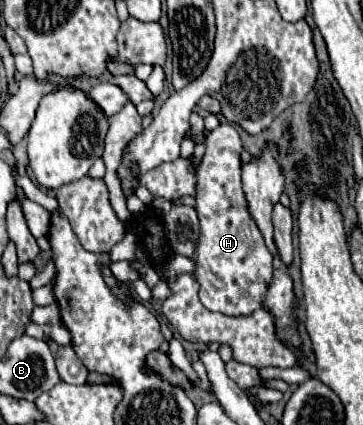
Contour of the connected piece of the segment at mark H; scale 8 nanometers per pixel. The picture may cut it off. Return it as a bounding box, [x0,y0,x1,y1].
[194,122,272,316]

